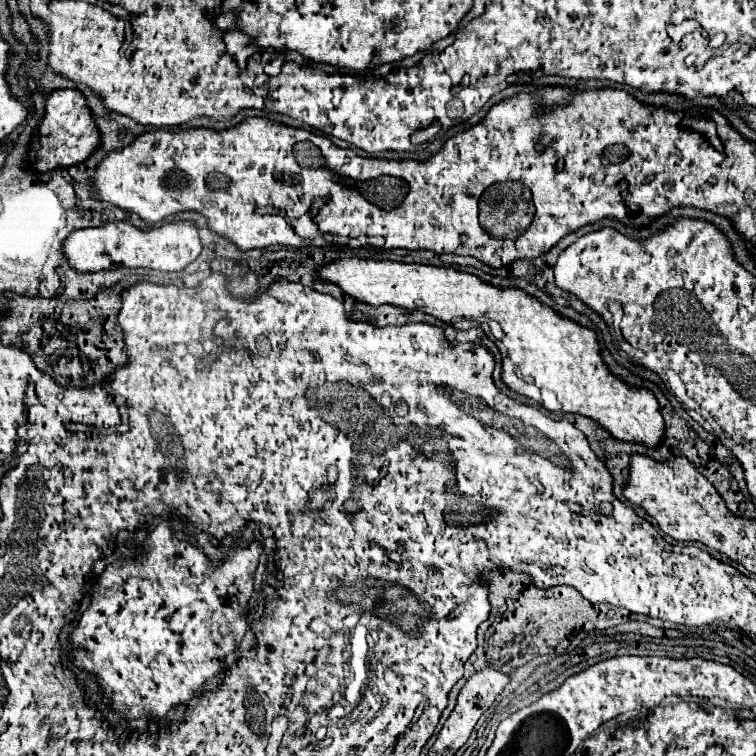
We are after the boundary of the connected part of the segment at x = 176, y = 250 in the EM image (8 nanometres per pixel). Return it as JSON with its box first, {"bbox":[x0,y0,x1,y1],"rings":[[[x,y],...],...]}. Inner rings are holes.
{"bbox":[62,222,202,274],"rings":[[[108,222],[100,228],[84,228],[72,232],[64,244],[62,254],[68,258],[70,268],[80,274],[100,272],[112,268],[152,268],[162,272],[184,270],[198,258],[202,250],[194,222],[170,222],[154,230],[138,230],[130,222]]]}

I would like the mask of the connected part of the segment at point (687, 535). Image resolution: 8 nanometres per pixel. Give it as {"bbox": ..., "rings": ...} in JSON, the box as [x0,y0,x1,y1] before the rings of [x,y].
{"bbox":[624,450,732,552],"rings":[[[676,450],[676,460],[658,464],[644,454],[632,454],[630,482],[624,488],[628,502],[642,506],[658,522],[664,534],[678,542],[700,542],[718,552],[718,536],[724,532],[726,516],[732,516],[716,488]]]}

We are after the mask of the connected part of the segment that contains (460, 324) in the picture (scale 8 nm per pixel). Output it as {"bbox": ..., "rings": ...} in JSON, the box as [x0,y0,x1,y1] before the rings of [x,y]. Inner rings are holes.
{"bbox":[316,258,664,448],"rings":[[[340,258],[322,264],[316,268],[316,276],[322,282],[336,284],[350,298],[370,306],[392,304],[406,310],[422,310],[456,330],[482,328],[502,354],[504,386],[516,394],[542,404],[542,390],[550,390],[556,394],[562,412],[594,420],[616,440],[638,442],[646,448],[658,448],[664,442],[664,418],[654,394],[646,388],[628,388],[610,374],[600,358],[598,340],[592,330],[558,316],[552,308],[540,304],[522,290],[500,290],[484,284],[474,274],[464,274],[454,268],[358,258]],[[488,320],[500,324],[500,338],[492,334]]]}

